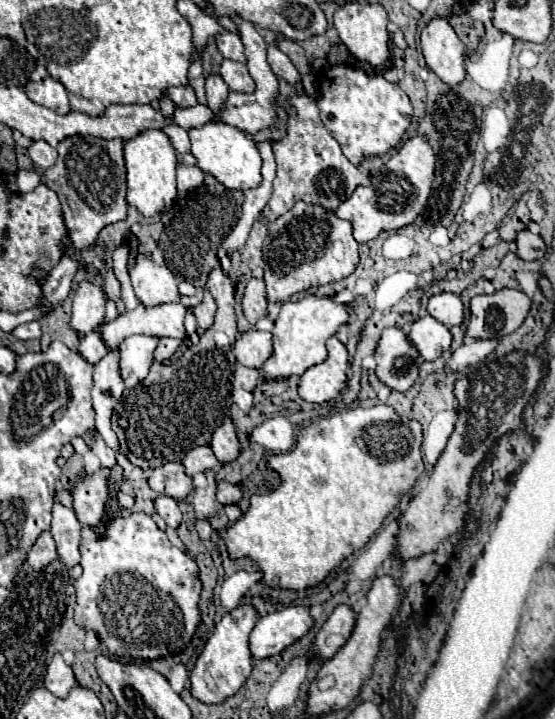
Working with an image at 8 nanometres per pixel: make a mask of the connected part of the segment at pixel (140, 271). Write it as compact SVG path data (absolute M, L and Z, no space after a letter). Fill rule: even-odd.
M140 254L136 258L136 266L130 272L132 288L138 302L146 308L178 302L178 278L166 268L156 266L150 256Z

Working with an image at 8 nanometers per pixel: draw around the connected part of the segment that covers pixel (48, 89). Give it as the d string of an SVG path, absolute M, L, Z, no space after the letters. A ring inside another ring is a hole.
M44 78L40 82L28 82L24 86L24 92L30 100L34 100L36 104L42 104L58 114L68 114L70 112L70 104L68 104L68 92L64 88L64 84L56 78Z

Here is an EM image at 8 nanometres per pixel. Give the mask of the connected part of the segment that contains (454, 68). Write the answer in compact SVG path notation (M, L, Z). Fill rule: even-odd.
M436 18L422 30L420 46L428 68L436 72L442 82L456 86L466 78L466 46L460 42L446 18Z

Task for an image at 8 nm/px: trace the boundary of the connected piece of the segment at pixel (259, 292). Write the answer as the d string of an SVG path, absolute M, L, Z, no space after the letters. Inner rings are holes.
M252 278L244 290L244 300L242 300L244 316L248 318L250 324L256 324L258 320L268 316L268 298L264 290L264 280Z

